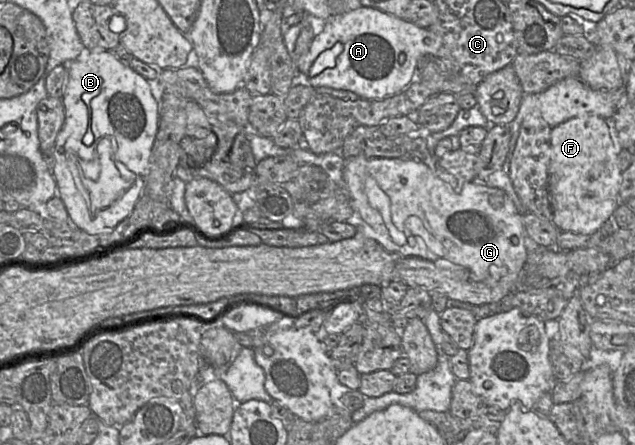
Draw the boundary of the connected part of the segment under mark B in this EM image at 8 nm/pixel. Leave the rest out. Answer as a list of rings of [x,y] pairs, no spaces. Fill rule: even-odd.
[[[84,49],[77,59],[64,65],[69,68],[62,96],[65,118],[56,137],[52,169],[57,195],[79,229],[93,235],[109,233],[132,212],[143,194],[152,146],[159,128],[160,104],[151,92],[150,81],[122,63],[111,50]],[[89,118],[94,140],[91,145],[85,145],[83,137]]]

